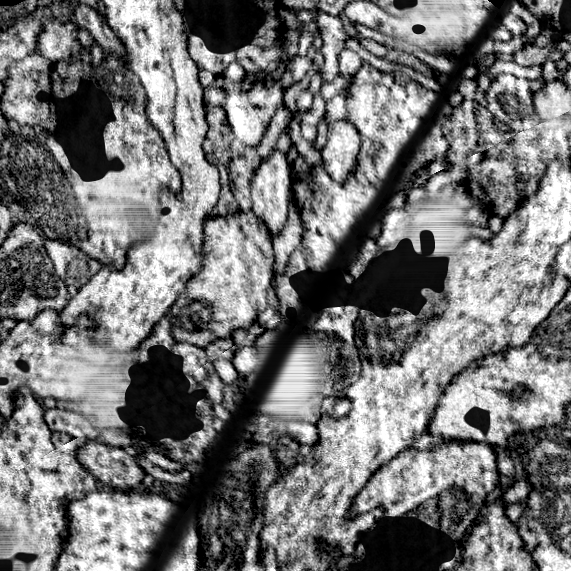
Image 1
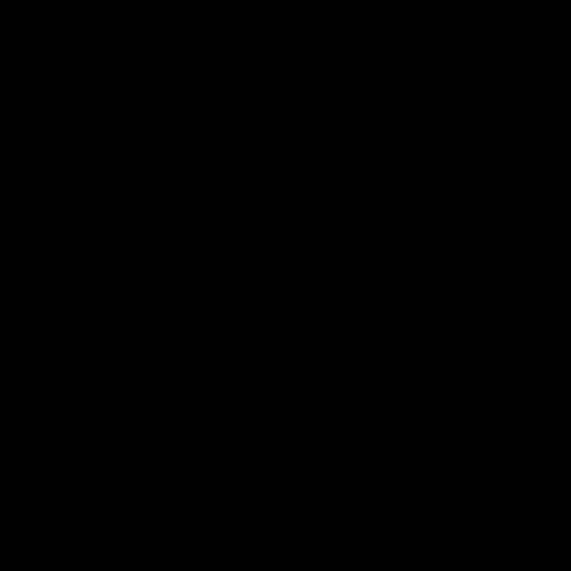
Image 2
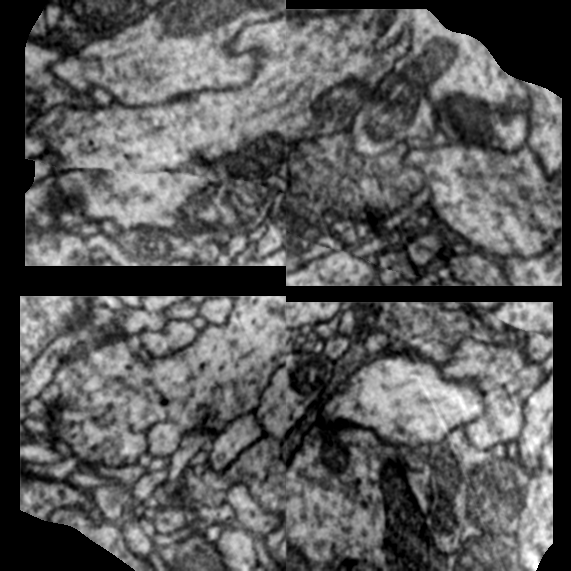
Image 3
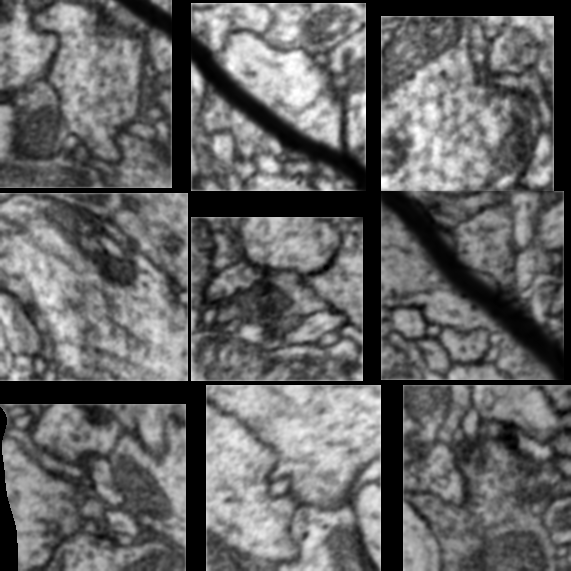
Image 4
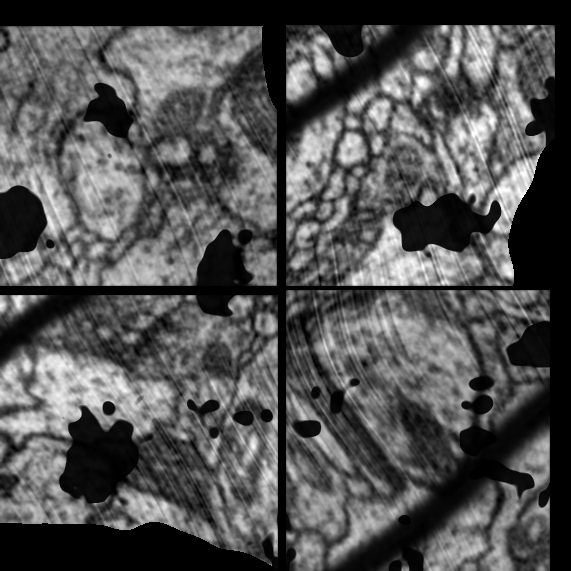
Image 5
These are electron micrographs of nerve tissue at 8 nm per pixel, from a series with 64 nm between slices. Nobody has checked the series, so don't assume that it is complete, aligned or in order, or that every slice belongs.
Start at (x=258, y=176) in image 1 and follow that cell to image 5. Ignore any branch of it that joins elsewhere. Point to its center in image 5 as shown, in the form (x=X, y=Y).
(x=301, y=87)

